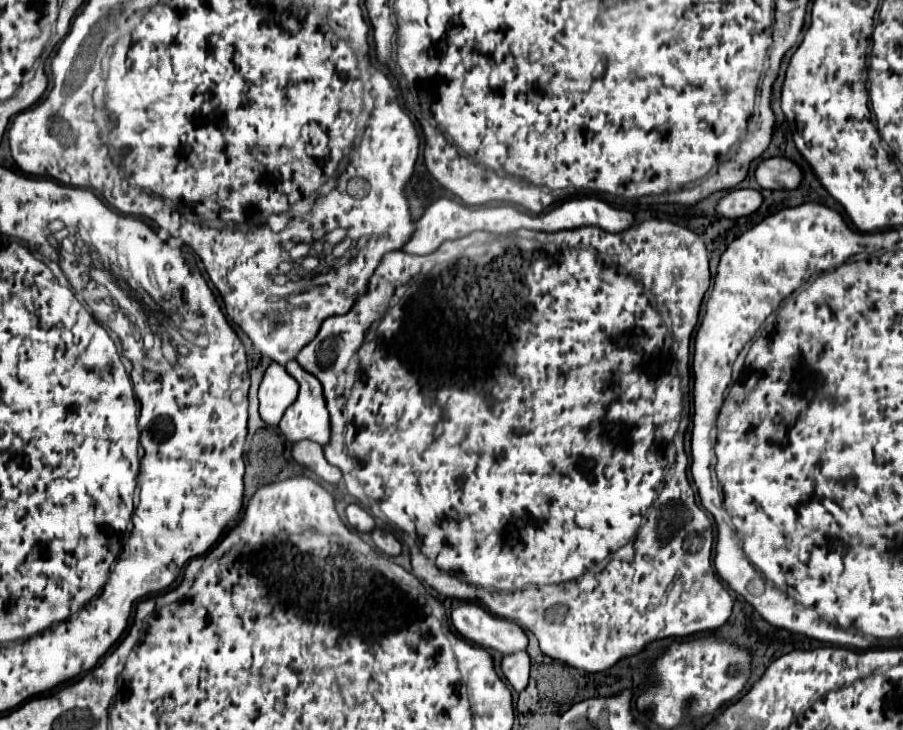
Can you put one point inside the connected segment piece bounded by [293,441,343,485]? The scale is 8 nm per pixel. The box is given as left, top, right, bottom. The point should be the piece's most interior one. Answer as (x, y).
(306, 453)

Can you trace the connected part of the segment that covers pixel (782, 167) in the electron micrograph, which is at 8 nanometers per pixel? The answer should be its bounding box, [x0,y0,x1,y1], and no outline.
[755,157,803,189]

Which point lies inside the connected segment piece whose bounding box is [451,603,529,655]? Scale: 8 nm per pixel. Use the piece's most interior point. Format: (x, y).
(472, 621)

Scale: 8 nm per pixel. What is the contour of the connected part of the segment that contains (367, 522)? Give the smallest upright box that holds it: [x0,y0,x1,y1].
[347,505,375,533]

